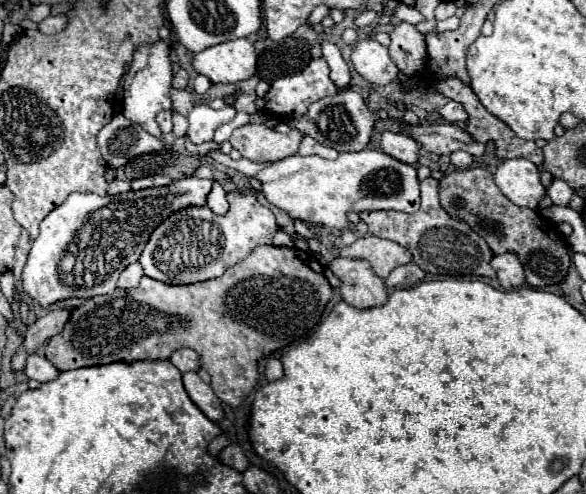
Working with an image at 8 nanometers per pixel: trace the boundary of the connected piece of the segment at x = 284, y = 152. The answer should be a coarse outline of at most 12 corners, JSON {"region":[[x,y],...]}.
{"region":[[246,123],[230,135],[250,161],[296,155],[302,133]]}

